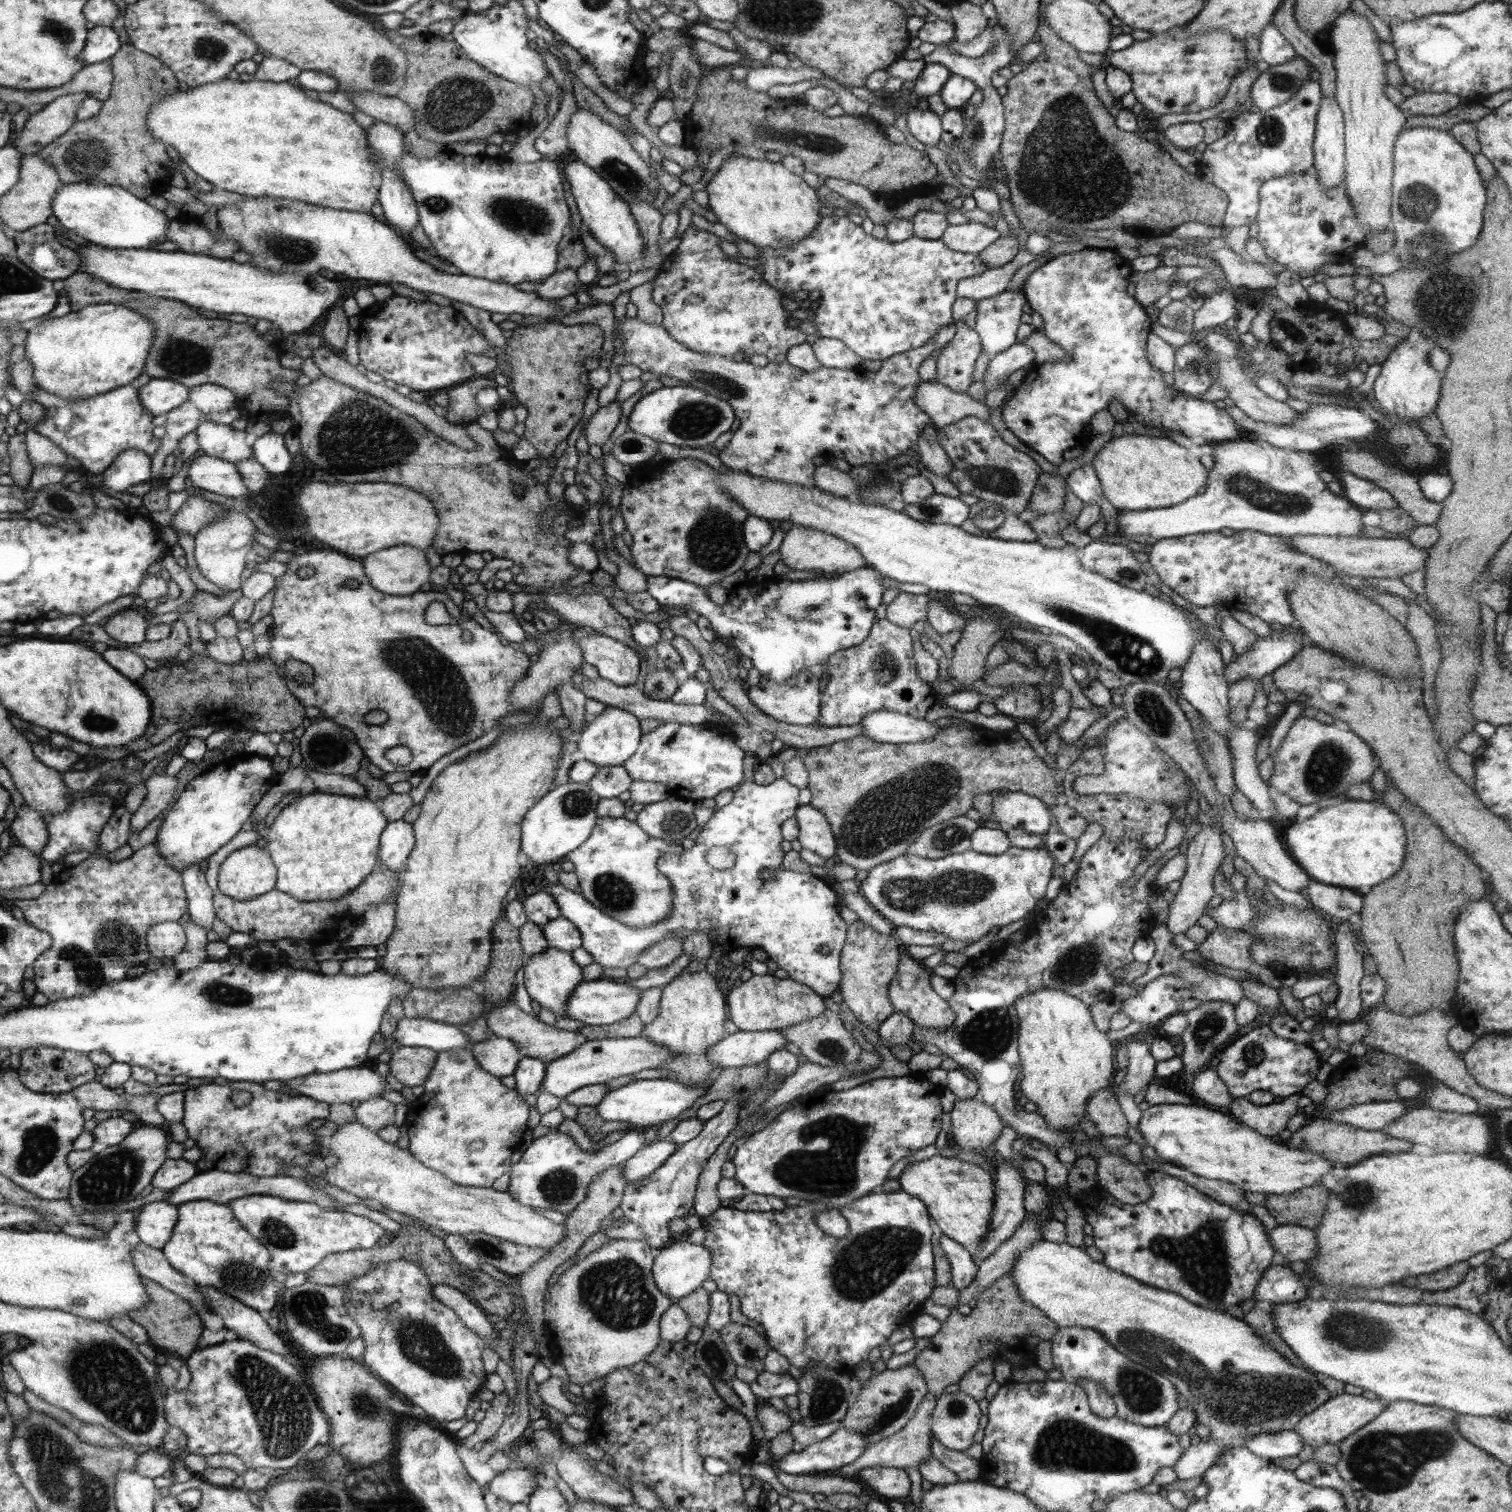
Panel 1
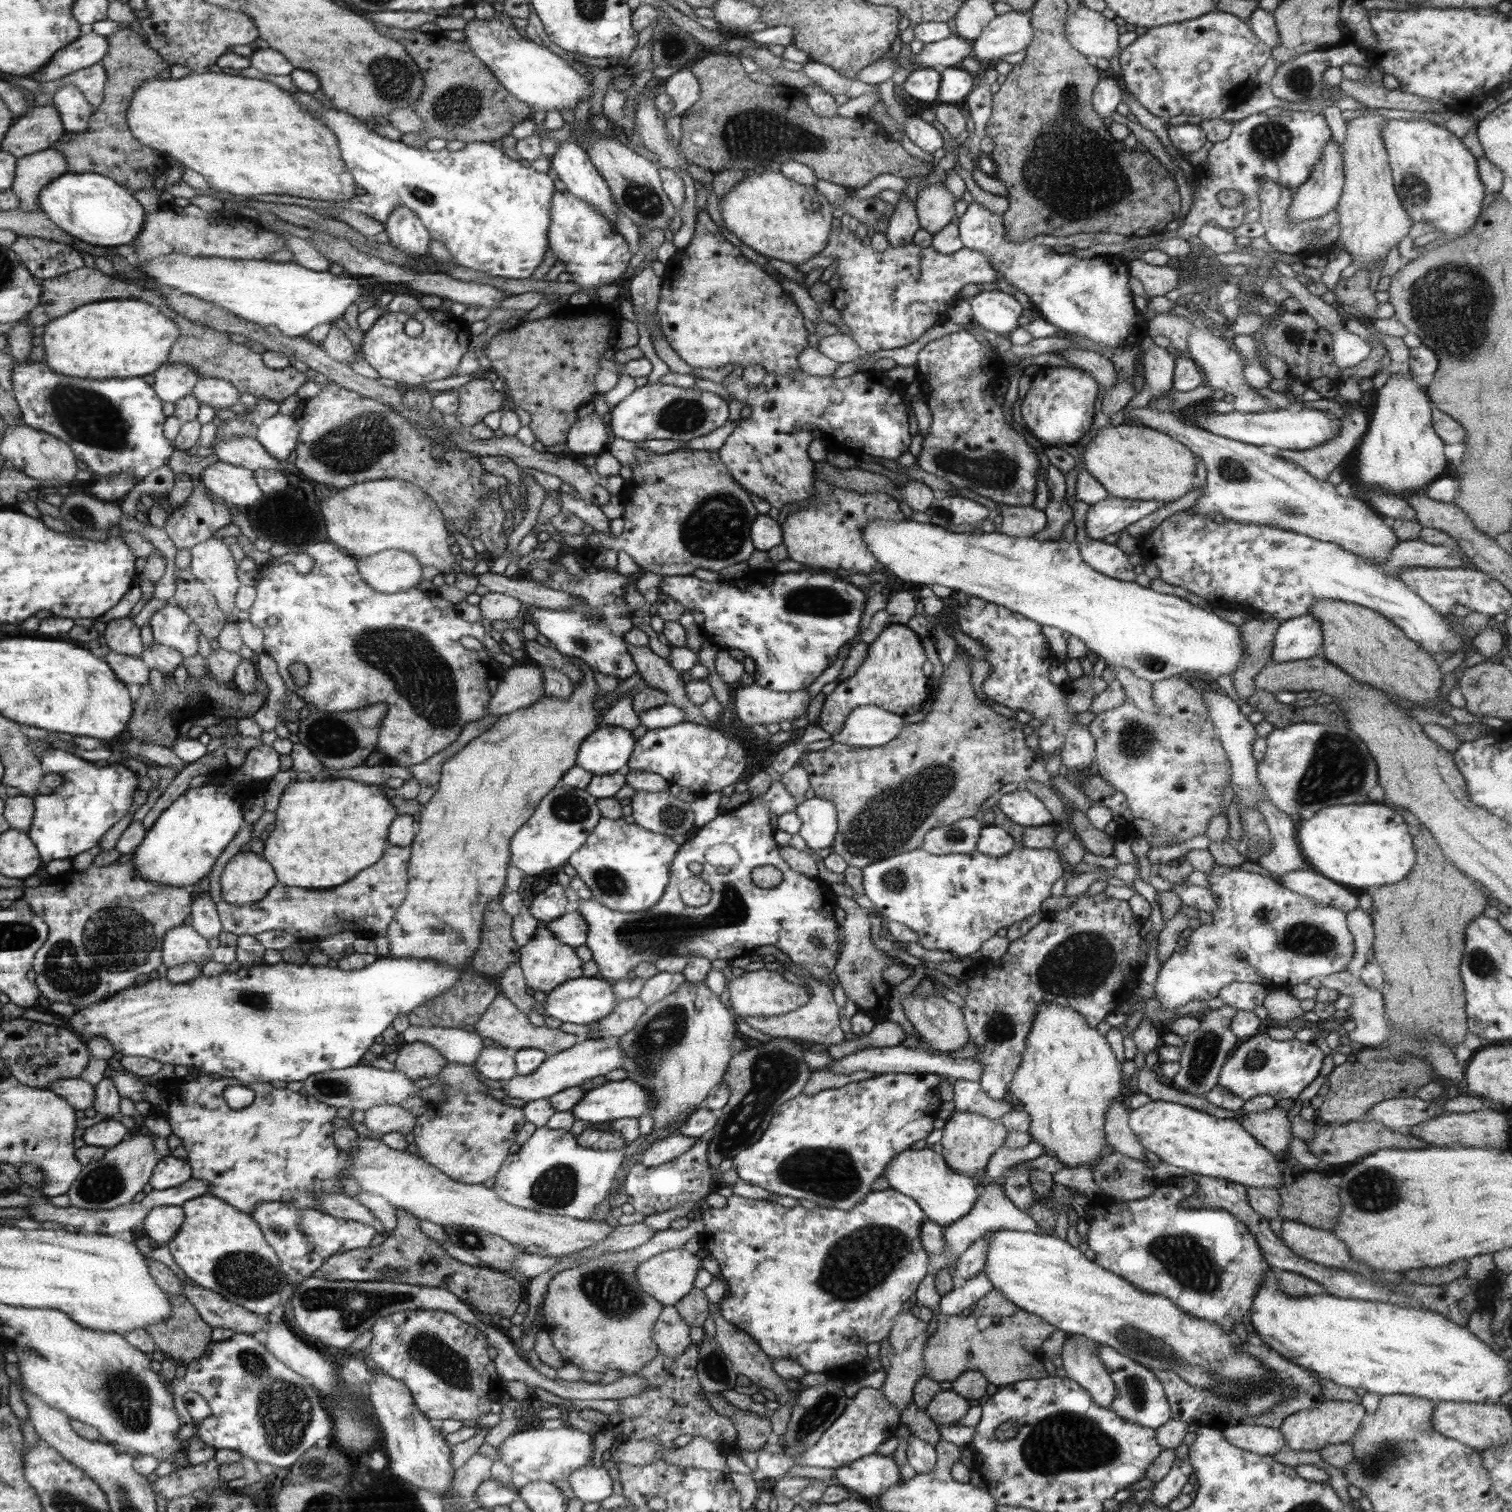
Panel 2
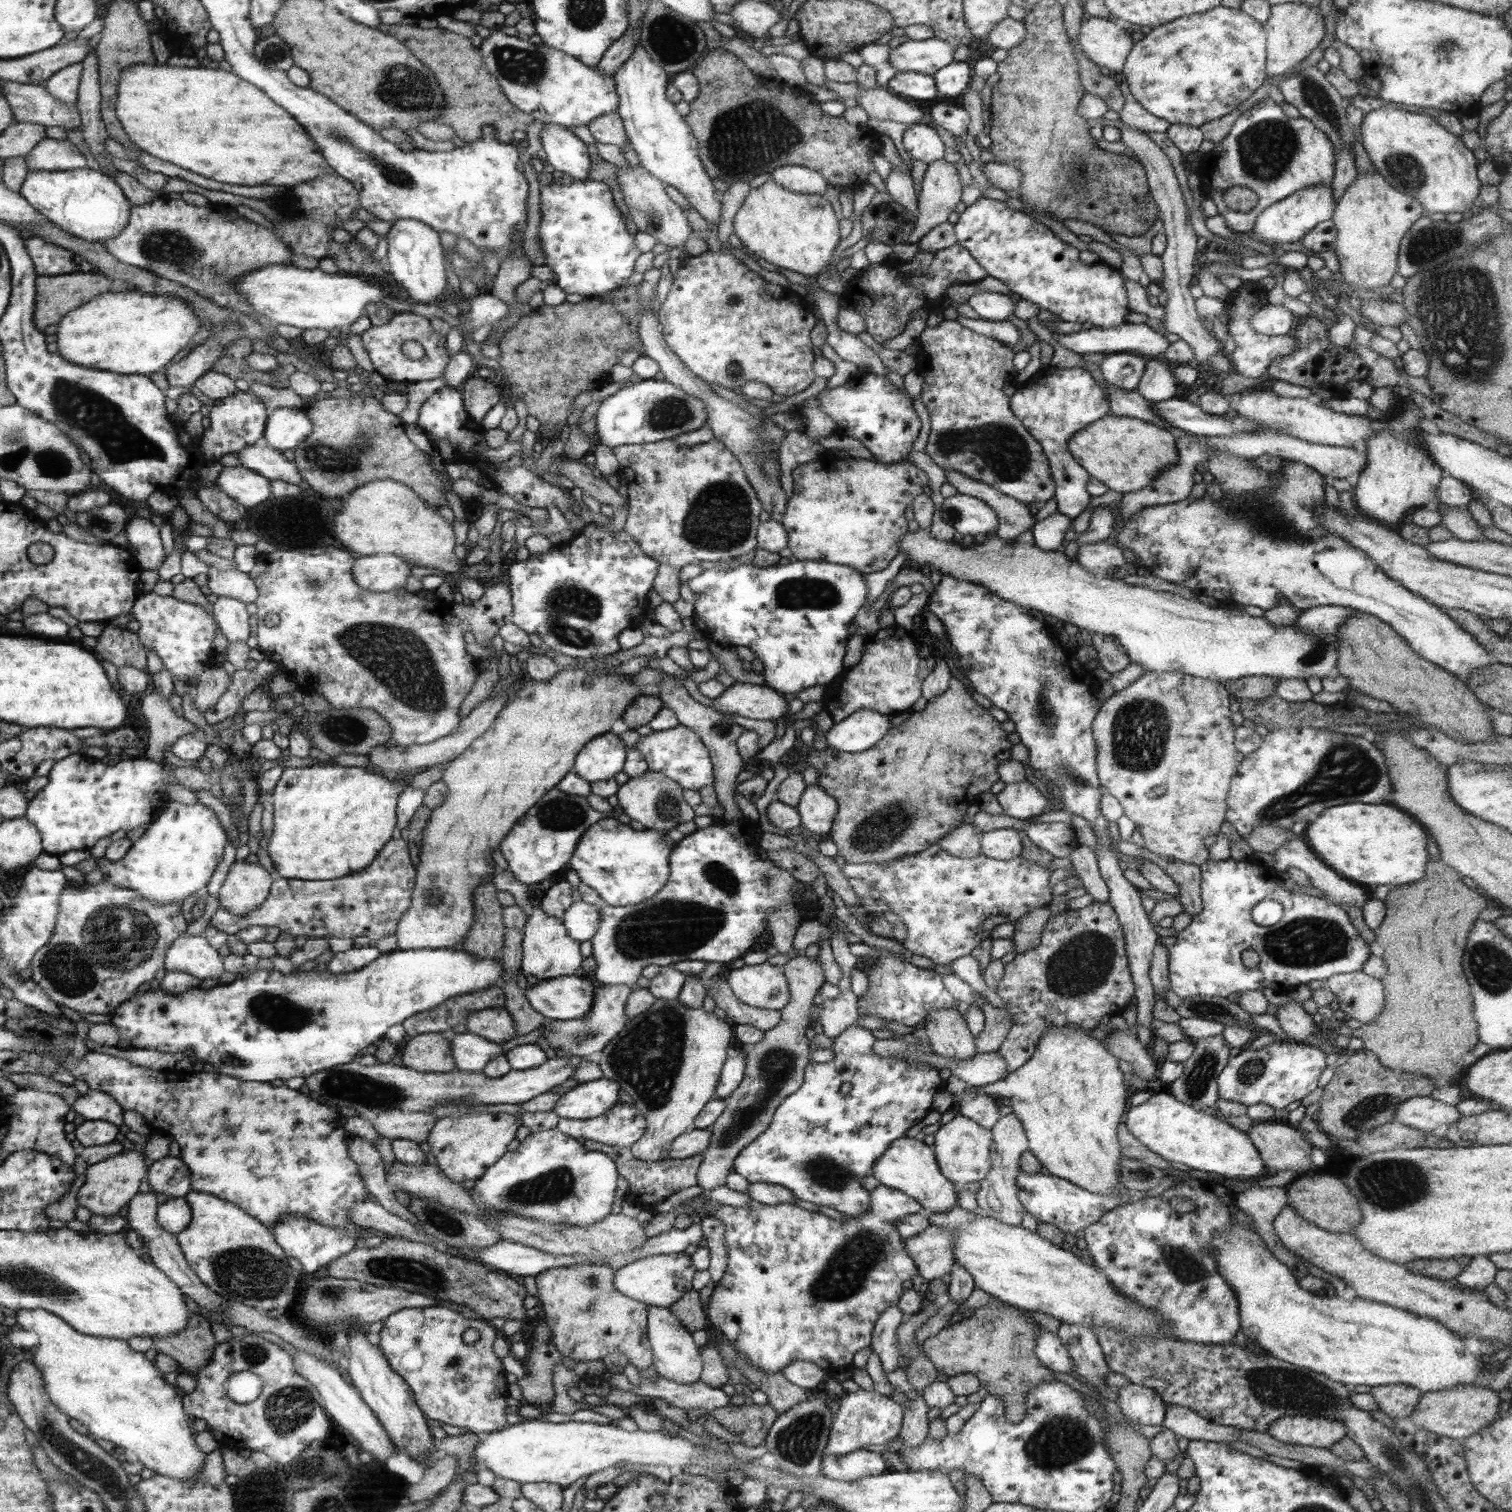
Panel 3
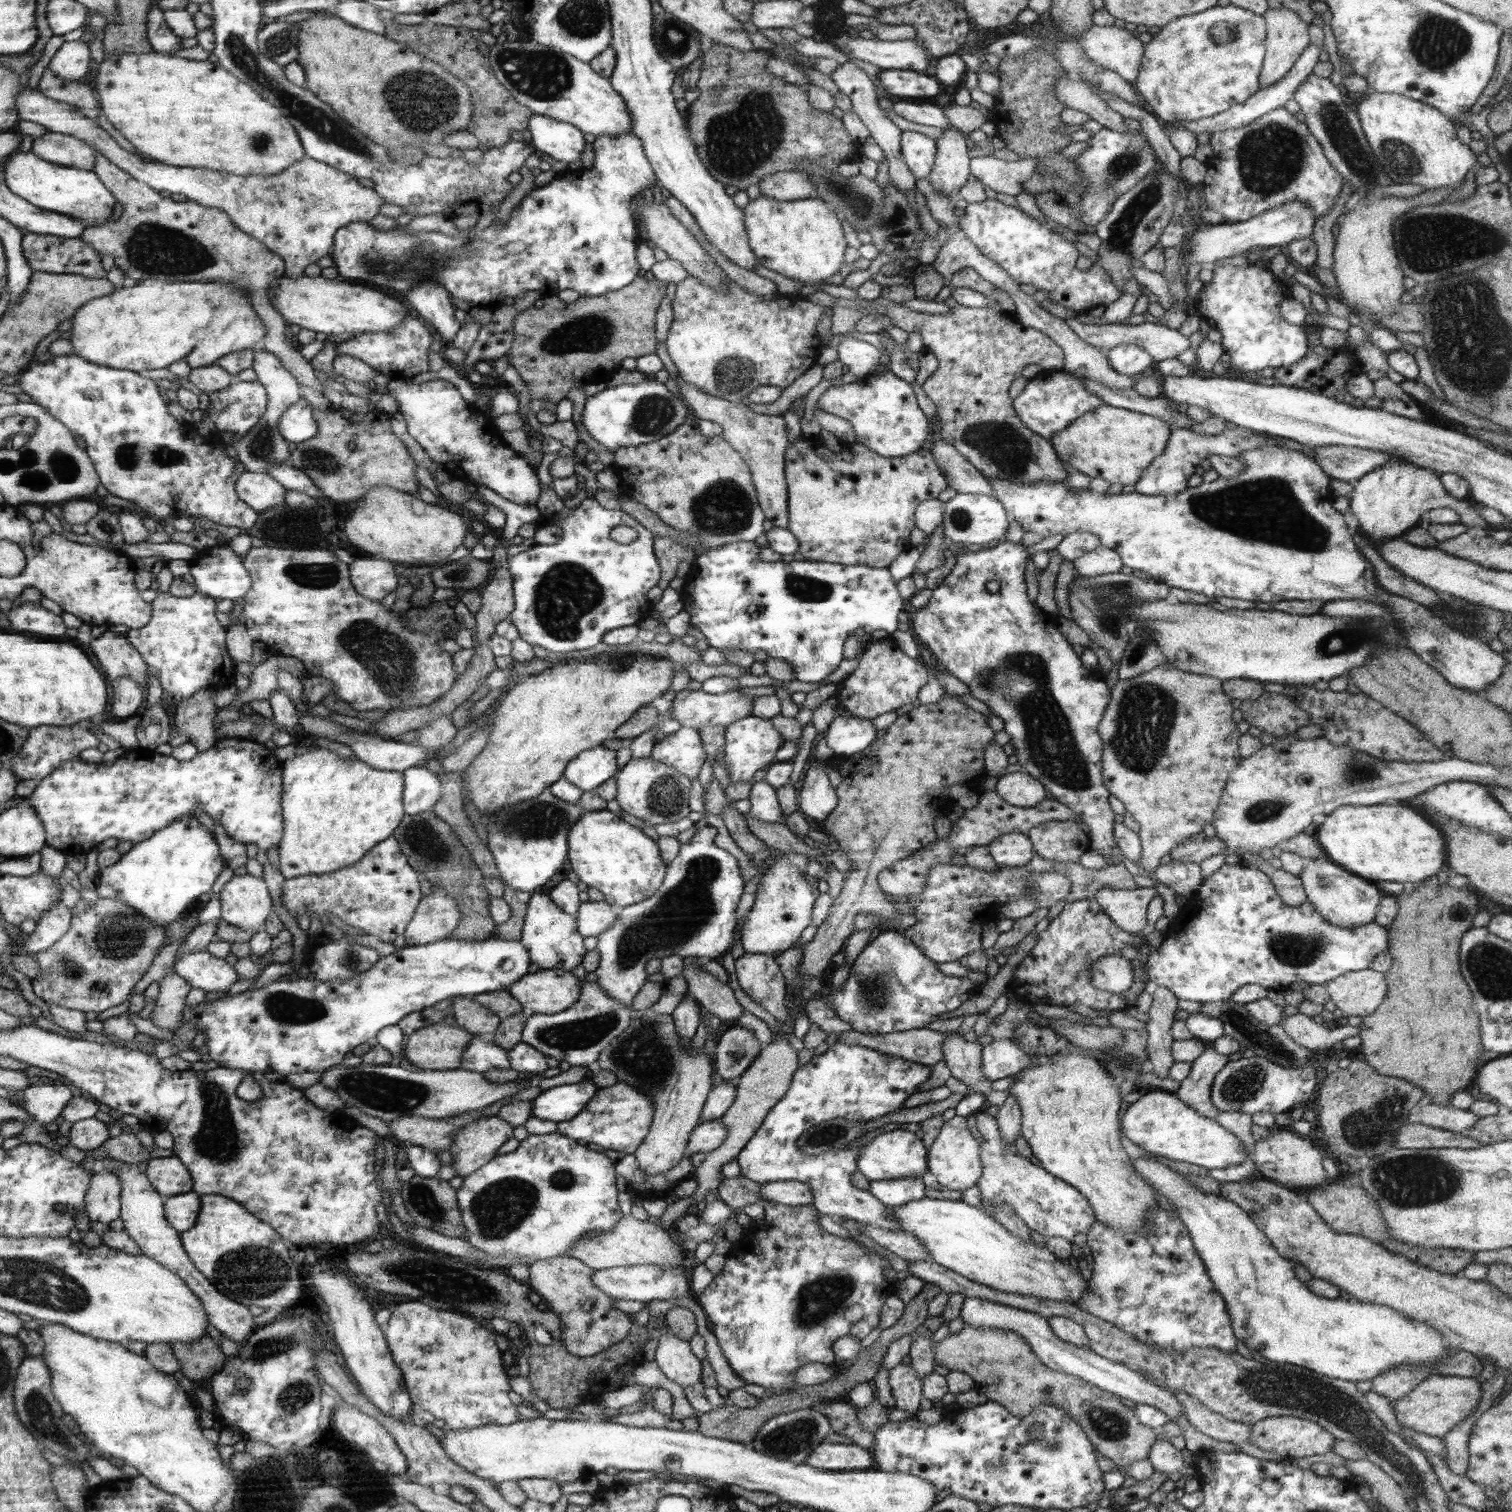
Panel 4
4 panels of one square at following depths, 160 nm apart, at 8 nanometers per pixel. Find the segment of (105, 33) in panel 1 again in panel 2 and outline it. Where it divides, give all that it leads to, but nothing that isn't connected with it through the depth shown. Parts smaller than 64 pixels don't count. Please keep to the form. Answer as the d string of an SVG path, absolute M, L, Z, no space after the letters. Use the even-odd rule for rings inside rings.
M94 32L80 35L78 40L56 52L50 64L40 69L40 74L32 74L30 79L40 84L52 83L82 68L100 63L107 50L108 41L105 36Z

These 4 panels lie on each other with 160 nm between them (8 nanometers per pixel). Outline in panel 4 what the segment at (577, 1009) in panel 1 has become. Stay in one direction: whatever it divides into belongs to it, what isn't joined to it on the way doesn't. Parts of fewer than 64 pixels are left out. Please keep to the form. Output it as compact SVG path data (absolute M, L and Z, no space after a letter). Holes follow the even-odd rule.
M538 970L506 990L533 1013L560 1014L578 1000L582 984L570 971Z

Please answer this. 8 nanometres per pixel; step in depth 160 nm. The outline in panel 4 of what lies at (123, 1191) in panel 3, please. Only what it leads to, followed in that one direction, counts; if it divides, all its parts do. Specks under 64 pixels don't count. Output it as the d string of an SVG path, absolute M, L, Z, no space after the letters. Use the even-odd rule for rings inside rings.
M105 1168L93 1173L91 1187L87 1191L85 1213L91 1221L110 1224L121 1213L120 1179L113 1170Z

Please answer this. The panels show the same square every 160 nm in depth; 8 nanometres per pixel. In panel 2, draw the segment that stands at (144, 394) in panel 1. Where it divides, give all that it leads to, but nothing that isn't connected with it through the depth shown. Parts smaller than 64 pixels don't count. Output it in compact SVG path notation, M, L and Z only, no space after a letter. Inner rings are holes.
M104 299L79 306L71 313L56 318L45 324L42 336L42 346L46 350L46 362L57 373L96 380L111 378L134 378L153 374L156 394L164 402L175 403L184 398L197 383L199 374L194 367L182 363L164 365L171 354L172 345L179 340L182 331L175 319L168 318L152 303L140 299Z

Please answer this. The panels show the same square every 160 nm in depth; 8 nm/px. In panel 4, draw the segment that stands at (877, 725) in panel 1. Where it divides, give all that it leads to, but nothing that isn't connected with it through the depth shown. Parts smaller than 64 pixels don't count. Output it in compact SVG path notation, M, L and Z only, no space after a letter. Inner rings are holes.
M835 714L825 732L825 741L836 757L853 755L876 743L877 731L870 718Z

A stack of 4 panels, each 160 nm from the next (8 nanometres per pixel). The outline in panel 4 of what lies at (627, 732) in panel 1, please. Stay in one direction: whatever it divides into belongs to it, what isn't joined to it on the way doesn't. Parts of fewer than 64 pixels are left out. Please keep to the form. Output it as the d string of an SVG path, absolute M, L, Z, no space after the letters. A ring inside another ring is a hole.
M600 745L585 750L572 761L568 761L563 778L570 784L580 787L583 792L588 792L598 789L614 777L616 770L616 751Z

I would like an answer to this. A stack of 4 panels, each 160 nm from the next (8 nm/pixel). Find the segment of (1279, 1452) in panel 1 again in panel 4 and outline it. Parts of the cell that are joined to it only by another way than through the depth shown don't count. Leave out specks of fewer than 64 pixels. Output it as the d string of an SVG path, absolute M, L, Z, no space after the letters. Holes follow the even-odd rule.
M966 1297L961 1306L959 1317L970 1326L992 1327L1013 1330L1031 1346L1034 1354L1049 1368L1083 1379L1097 1388L1110 1392L1119 1398L1133 1400L1138 1405L1146 1404L1158 1408L1168 1416L1170 1422L1186 1418L1184 1409L1172 1392L1160 1388L1146 1380L1138 1371L1128 1368L1121 1362L1100 1356L1089 1347L1079 1347L1058 1338L1050 1328L1047 1318L1036 1313L1006 1306L981 1298Z

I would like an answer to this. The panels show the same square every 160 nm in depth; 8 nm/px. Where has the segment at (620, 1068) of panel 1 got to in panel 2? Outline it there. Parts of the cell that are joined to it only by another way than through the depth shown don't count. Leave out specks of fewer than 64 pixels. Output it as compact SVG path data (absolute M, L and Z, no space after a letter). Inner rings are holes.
M617 1038L606 1039L586 1039L582 1043L572 1046L572 1048L556 1055L548 1055L536 1070L531 1073L521 1075L518 1073L513 1079L504 1081L501 1089L510 1098L520 1098L524 1102L532 1102L558 1094L561 1090L579 1086L584 1080L590 1080L595 1076L605 1075L611 1070L619 1068L624 1053L620 1051Z

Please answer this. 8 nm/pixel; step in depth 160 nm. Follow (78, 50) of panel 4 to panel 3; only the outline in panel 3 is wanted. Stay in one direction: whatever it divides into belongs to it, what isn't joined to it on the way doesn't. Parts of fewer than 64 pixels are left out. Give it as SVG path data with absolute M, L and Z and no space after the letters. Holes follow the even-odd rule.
M81 62L65 66L56 71L54 76L50 76L44 86L48 93L55 95L62 102L76 105L82 71Z

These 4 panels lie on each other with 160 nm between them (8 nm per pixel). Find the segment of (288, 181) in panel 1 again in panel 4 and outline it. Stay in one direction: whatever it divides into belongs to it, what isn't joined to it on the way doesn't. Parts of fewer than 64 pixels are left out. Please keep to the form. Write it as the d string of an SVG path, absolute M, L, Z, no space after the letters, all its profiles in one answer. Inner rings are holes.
M156 52L151 53L122 53L119 55L105 55L102 62L97 66L96 74L94 74L94 83L92 88L96 90L96 94L100 96L100 106L104 116L110 120L110 124L116 128L122 136L129 140L140 153L151 156L158 163L164 163L170 166L180 168L201 168L217 170L240 176L268 176L284 172L295 162L302 161L306 158L307 153L303 149L303 143L299 137L299 133L295 129L287 115L280 114L280 107L275 103L268 102L254 87L248 86L246 82L241 82L230 71L224 70L218 63L211 61L196 61L188 58L180 58L178 56L170 56Z

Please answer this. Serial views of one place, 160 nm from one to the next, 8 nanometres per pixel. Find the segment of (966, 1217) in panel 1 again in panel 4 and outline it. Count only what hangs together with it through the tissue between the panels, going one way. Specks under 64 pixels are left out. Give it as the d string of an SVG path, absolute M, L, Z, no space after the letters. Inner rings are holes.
M895 1129L875 1136L871 1142L862 1146L857 1170L870 1181L900 1180L900 1178L923 1178L927 1169L927 1152L925 1144L916 1133L906 1129Z

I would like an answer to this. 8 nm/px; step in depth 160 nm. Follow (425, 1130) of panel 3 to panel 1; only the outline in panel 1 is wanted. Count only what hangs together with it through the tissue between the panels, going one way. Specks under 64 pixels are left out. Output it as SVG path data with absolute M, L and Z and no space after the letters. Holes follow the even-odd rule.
M380 1096L361 1102L355 1109L355 1115L358 1122L378 1132L385 1126L394 1124L396 1107L394 1103Z

